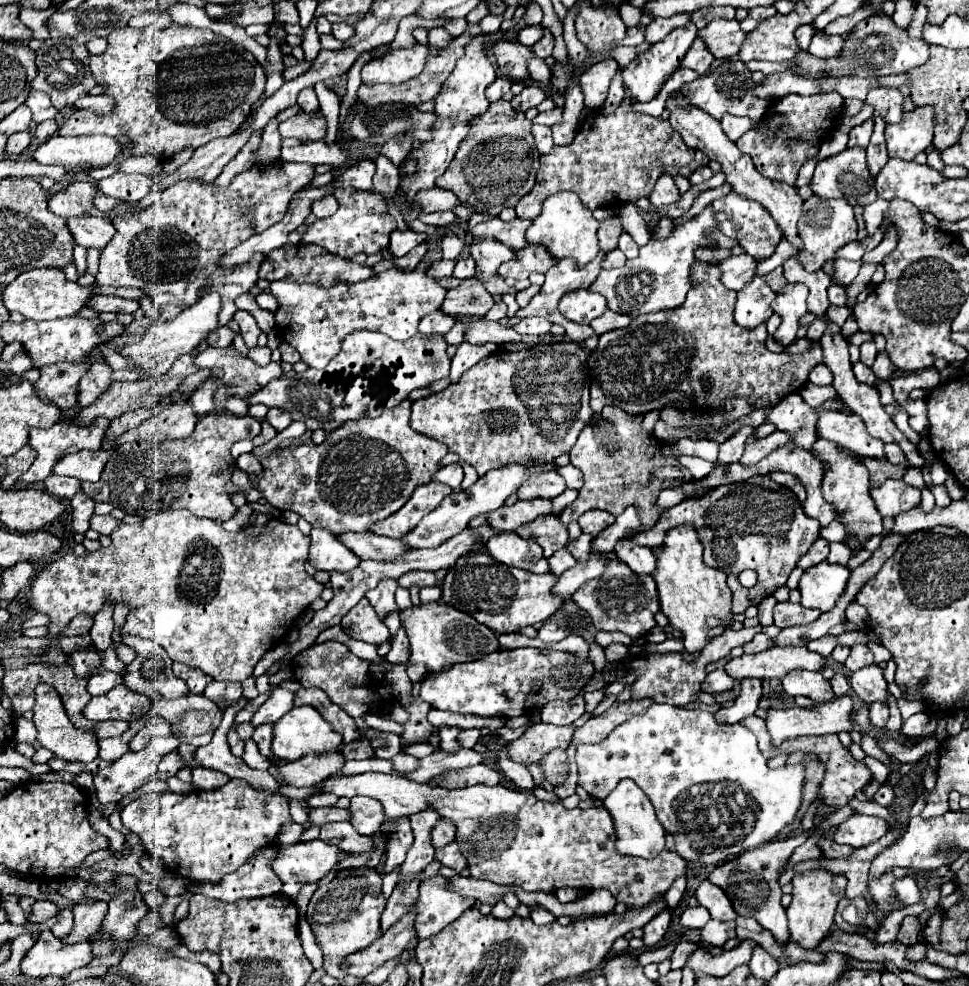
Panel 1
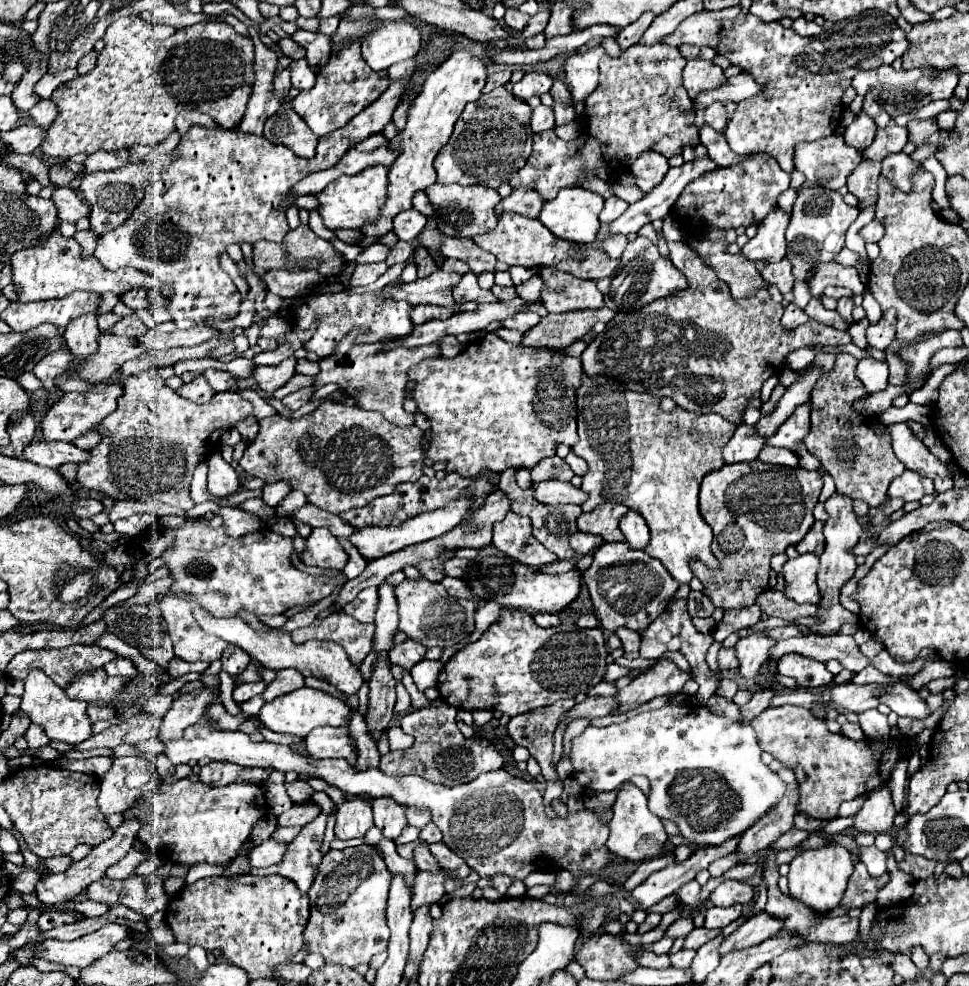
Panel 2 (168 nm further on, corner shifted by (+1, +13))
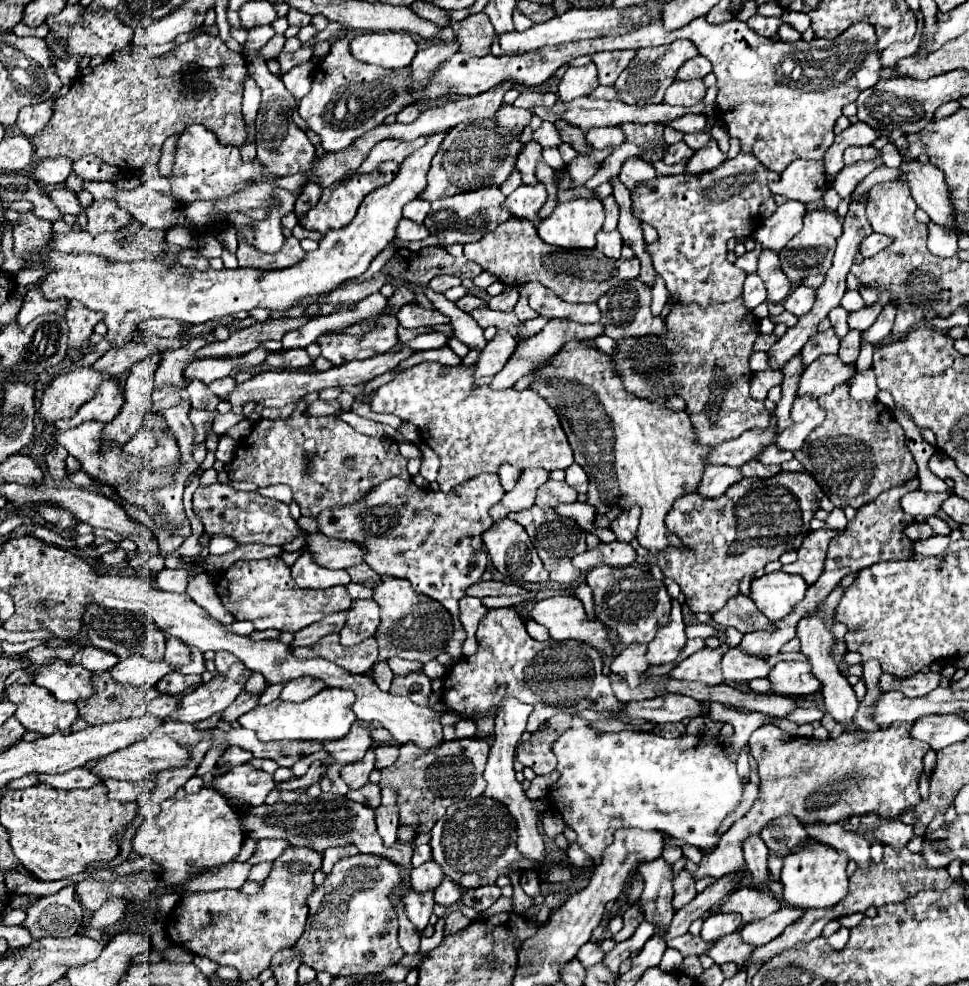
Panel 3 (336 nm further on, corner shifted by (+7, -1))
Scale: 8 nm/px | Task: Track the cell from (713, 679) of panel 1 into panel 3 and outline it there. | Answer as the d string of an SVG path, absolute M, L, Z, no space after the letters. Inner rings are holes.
M730 648L722 658L722 672L724 680L732 682L748 682L754 678L766 678L772 668L768 666L766 658L750 656L742 652L742 648Z

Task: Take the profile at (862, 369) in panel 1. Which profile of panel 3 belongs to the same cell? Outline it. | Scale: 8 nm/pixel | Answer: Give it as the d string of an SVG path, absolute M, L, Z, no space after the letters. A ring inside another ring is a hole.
M872 370L866 372L858 372L852 380L850 386L850 396L854 400L874 400L878 394L878 386L876 386L876 376Z

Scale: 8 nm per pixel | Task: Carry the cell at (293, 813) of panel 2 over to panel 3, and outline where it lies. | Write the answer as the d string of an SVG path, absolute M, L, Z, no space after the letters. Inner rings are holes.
M260 840L256 844L256 852L248 858L248 864L258 864L258 862L274 862L284 848L288 846L286 840Z

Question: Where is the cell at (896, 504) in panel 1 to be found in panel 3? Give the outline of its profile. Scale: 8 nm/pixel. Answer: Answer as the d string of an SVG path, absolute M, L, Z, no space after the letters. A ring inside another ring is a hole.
M910 492L902 498L902 508L906 514L912 516L938 516L942 502L946 496L952 496L952 492L942 492L942 494L932 494L932 492Z

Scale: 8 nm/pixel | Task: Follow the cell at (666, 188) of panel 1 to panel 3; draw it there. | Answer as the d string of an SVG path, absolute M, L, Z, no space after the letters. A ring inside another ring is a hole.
M628 158L628 160L622 164L620 174L618 174L620 182L622 182L630 192L634 190L636 182L650 180L650 178L654 178L654 176L656 176L654 168L652 168L650 164L646 164L646 160L638 160L638 158Z

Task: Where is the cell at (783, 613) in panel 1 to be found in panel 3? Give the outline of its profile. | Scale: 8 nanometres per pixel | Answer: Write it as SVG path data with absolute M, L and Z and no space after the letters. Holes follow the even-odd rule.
M738 594L738 596L732 596L726 606L722 610L718 610L714 616L714 622L720 624L720 626L732 626L736 630L740 630L742 634L748 634L748 632L754 632L754 630L768 630L770 628L770 620L758 612L756 604L744 596L744 594Z

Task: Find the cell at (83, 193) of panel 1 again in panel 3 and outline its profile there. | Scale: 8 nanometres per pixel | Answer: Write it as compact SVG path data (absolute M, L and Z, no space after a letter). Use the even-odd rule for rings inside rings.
M50 158L50 160L38 160L34 168L34 178L44 186L56 186L62 184L70 176L70 172L72 172L72 160Z

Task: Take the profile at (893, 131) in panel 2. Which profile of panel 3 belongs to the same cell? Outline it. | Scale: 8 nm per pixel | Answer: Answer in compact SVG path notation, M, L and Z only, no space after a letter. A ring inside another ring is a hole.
M878 158L874 162L860 162L860 164L844 166L844 170L836 176L832 188L840 194L840 198L850 198L854 188L858 186L858 182L862 182L878 166L882 166L882 158Z

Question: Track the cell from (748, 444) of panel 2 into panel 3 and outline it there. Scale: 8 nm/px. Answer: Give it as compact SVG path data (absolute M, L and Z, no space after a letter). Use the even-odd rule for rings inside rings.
M706 466L704 476L696 488L696 492L704 498L718 498L726 488L742 480L740 468L730 468L730 466Z

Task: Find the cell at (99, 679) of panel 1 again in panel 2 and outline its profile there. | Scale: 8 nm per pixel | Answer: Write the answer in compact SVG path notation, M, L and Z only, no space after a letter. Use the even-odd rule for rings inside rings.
M116 656L112 662L108 662L108 664L104 666L104 672L106 672L108 676L124 676L124 678L134 678L134 676L138 676L132 660L122 658L122 656Z

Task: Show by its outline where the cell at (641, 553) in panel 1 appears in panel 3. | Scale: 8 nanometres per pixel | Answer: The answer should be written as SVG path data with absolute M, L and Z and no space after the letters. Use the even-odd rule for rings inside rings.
M630 506L628 510L622 510L622 514L614 520L610 528L614 528L614 534L622 542L632 542L636 538L636 528L638 528L638 518L640 518L640 508Z

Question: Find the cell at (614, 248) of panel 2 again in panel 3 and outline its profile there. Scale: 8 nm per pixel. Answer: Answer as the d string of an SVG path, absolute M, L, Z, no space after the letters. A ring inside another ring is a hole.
M602 230L602 232L596 234L596 240L598 240L598 244L596 244L596 250L598 252L606 254L608 258L620 258L622 236L620 236L618 230L614 230L614 232L604 232Z

